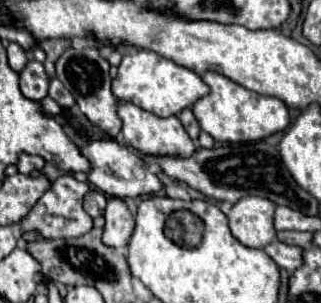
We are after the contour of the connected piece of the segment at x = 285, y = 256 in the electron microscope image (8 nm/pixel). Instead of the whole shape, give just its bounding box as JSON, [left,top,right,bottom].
[264,240,302,272]

